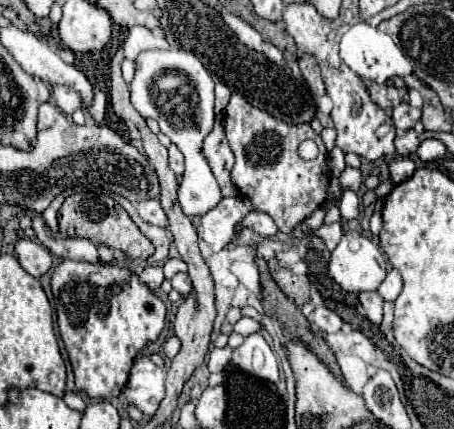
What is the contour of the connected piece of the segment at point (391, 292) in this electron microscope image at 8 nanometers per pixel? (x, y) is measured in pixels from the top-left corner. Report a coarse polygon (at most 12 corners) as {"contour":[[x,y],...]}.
{"contour":[[393,268],[379,286],[383,300],[401,292],[401,274]]}

